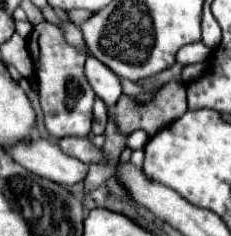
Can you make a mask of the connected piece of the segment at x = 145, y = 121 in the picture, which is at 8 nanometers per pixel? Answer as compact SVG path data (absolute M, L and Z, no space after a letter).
M170 82L156 94L156 100L148 104L138 104L124 94L116 108L110 110L110 114L114 116L120 132L132 134L134 130L146 130L146 134L154 136L170 122L178 120L186 110L188 106L184 84Z

